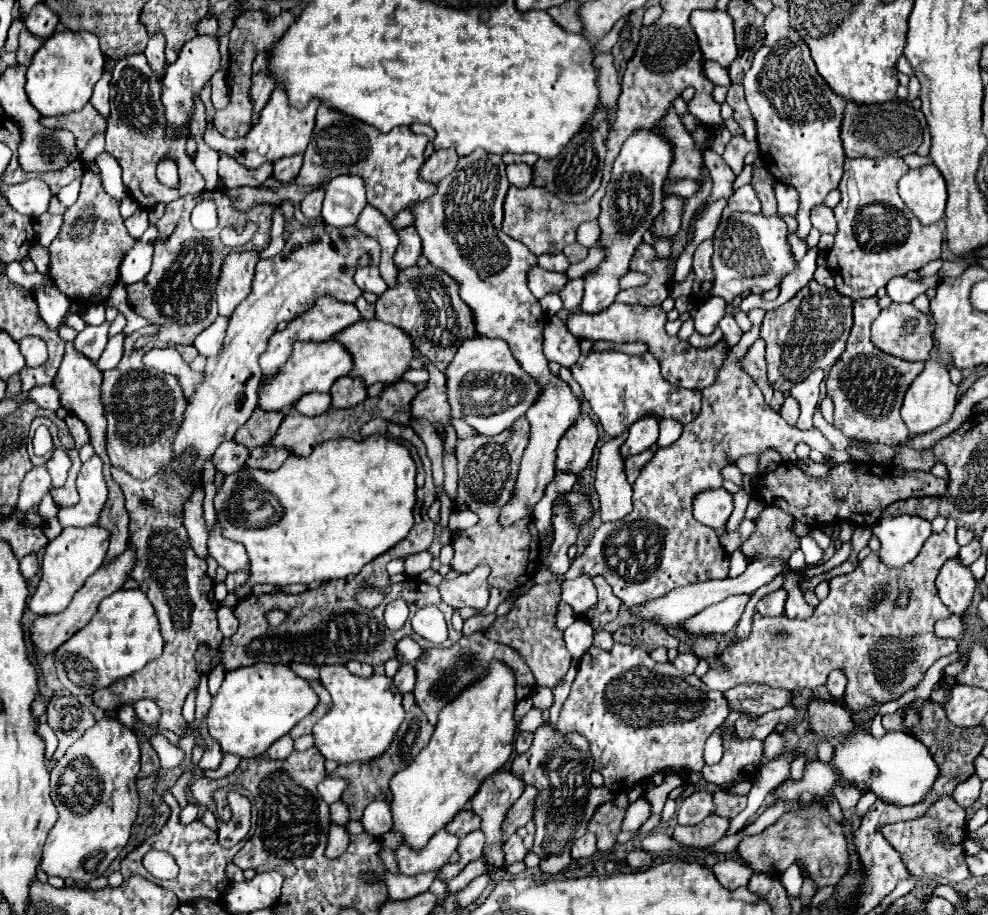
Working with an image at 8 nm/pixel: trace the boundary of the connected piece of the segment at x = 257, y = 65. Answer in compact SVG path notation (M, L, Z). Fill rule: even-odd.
M268 50L260 52L254 60L252 66L252 90L250 90L250 98L254 104L254 114L258 114L264 104L268 102L270 94L272 94L272 80L264 80L264 60L268 60Z

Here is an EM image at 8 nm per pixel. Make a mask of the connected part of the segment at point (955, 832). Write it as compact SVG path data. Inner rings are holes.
M940 796L936 802L930 804L926 814L922 814L920 818L884 824L880 832L890 842L890 846L900 854L908 872L920 876L924 882L934 880L934 878L945 878L948 882L957 883L969 878L970 875L966 860L964 860L966 854L960 846L962 840L966 840L964 818L966 818L964 808L960 808L952 796ZM938 832L942 832L950 840L950 846L946 846L944 842L936 838Z

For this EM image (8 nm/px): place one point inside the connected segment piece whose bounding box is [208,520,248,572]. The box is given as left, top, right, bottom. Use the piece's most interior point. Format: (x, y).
(231, 555)

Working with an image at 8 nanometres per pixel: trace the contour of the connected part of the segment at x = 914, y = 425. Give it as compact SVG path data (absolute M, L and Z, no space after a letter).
M930 358L924 364L924 370L914 378L914 382L910 384L910 388L904 396L904 404L902 404L900 412L902 412L902 420L908 426L908 430L912 434L924 434L924 432L930 432L930 430L938 428L940 424L948 422L954 412L954 406L956 406L956 392L958 392L958 386L952 384L946 366L940 364L938 360Z

